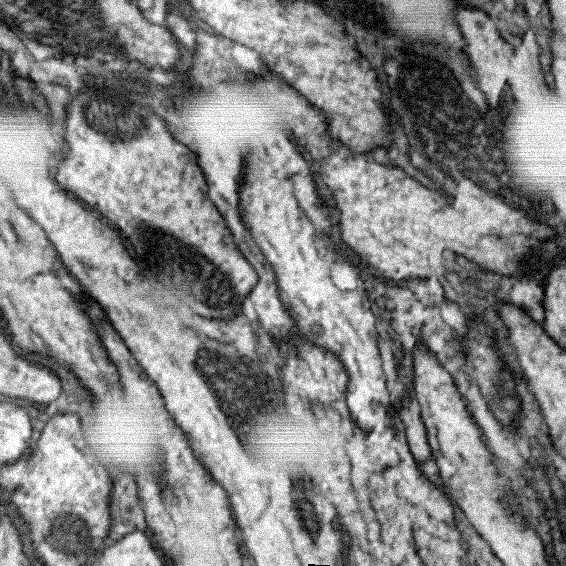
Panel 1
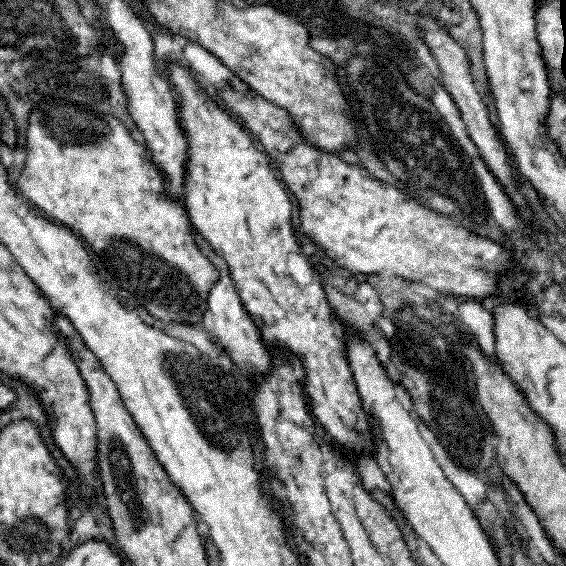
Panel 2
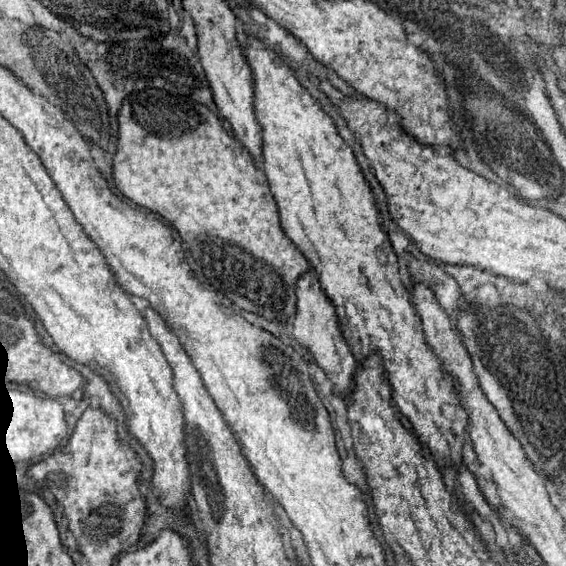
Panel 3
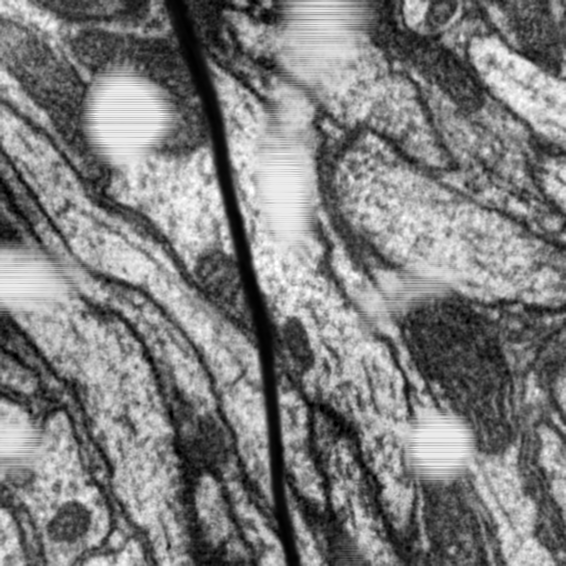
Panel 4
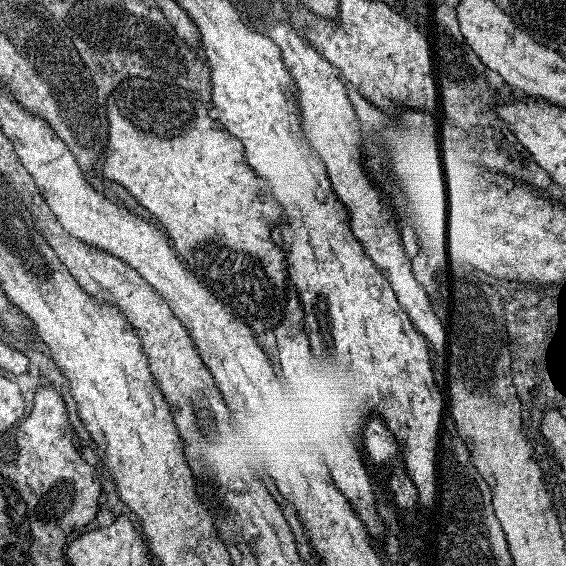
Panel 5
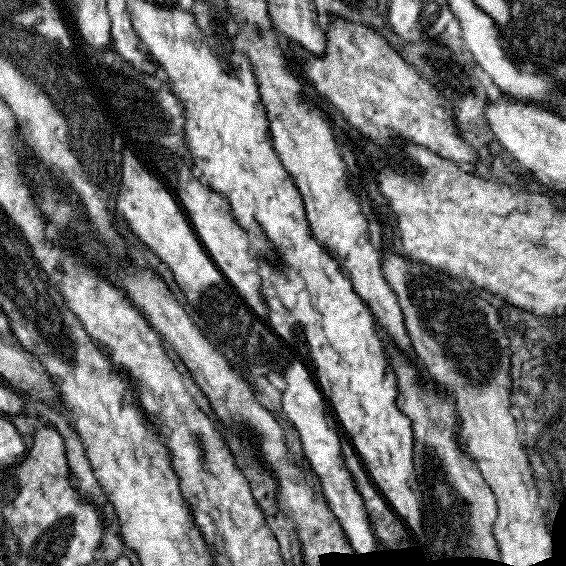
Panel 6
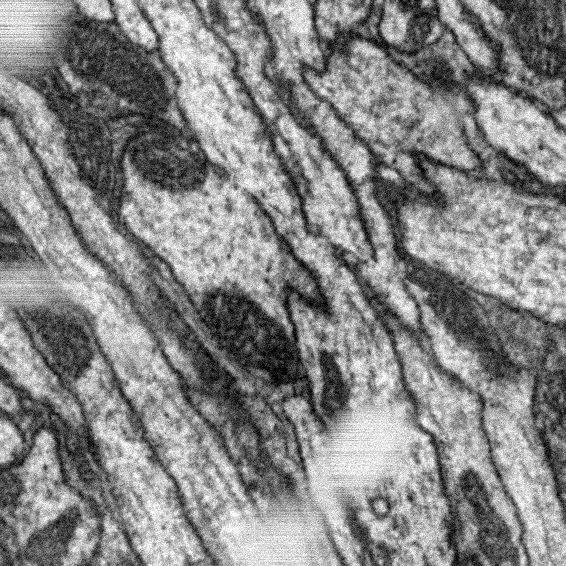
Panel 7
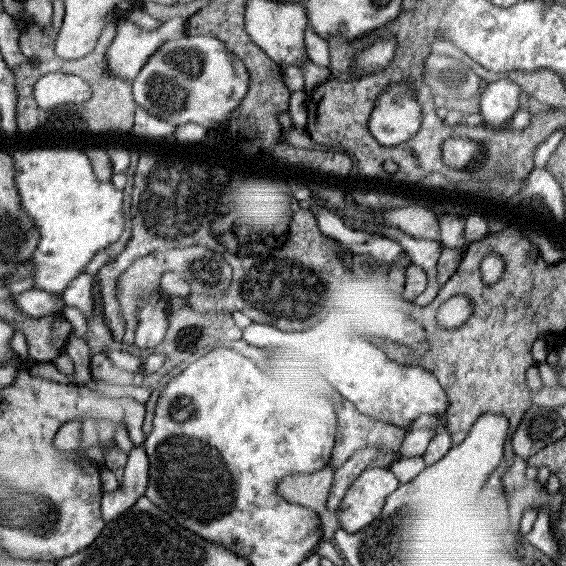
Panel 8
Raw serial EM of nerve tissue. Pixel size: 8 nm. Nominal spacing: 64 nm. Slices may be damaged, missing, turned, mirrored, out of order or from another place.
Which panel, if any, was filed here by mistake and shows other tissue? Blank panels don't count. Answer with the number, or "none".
8

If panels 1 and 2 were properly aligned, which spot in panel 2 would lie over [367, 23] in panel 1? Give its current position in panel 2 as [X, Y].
[318, 17]

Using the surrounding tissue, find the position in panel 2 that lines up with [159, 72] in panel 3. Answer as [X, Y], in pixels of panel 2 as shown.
[73, 88]

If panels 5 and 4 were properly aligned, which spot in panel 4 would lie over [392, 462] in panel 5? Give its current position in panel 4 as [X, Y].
[359, 495]

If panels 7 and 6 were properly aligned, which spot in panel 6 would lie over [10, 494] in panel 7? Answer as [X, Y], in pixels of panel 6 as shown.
[7, 497]

